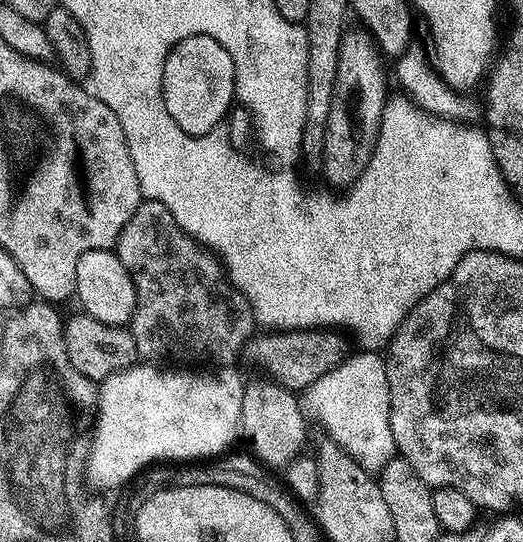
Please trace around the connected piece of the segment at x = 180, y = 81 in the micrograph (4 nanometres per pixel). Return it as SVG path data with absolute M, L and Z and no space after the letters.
M195 37L183 43L169 59L165 69L165 97L167 107L171 115L193 133L205 133L209 135L211 127L221 124L223 107L230 104L231 97L228 92L221 93L217 85L213 85L213 73L228 74L229 61L221 59L221 62L213 61L215 46L209 37Z

